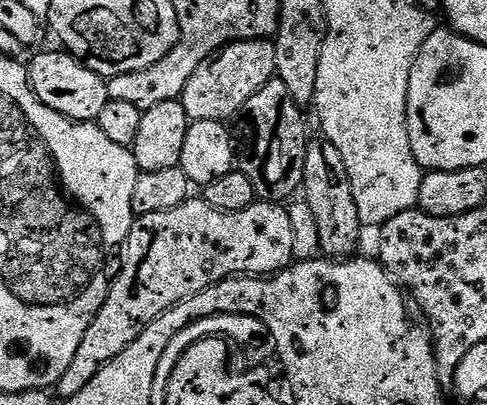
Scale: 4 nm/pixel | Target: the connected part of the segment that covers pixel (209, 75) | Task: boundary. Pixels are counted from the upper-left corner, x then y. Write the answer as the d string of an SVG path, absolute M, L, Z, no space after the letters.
M251 37L246 41L231 41L222 45L213 56L209 57L195 71L187 85L183 87L179 98L190 122L219 121L228 122L228 117L236 118L245 108L247 99L255 91L274 80L275 47L273 41L264 37Z

